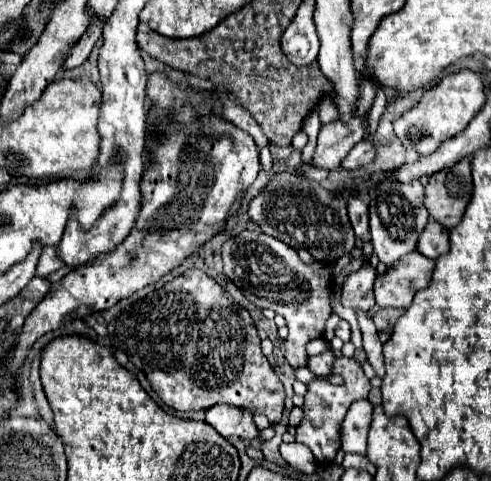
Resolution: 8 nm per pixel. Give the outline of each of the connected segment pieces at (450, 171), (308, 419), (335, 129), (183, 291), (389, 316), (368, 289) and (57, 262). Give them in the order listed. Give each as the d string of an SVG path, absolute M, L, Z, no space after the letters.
M471 157L437 171L425 185L425 207L429 217L447 229L455 227L471 199L471 189Z
M337 357L331 373L329 375L341 375L345 379L343 385L335 387L329 383L327 377L319 377L311 383L307 383L307 393L305 393L305 405L303 405L303 421L297 425L295 441L307 445L311 453L315 455L317 463L331 463L341 449L341 421L349 409L349 405L357 399L365 399L371 391L371 383L365 377L361 363L357 363L353 357Z
M353 117L345 125L337 121L323 125L319 131L313 165L329 171L339 169L341 159L351 151L355 143L359 143L365 137L367 127L369 127L367 117Z
M187 269L161 289L127 305L107 327L111 347L123 351L129 361L147 375L153 391L175 411L207 411L215 403L231 403L251 413L265 415L271 423L281 421L283 383L261 353L261 339L249 315L231 313L229 295L201 269Z
M379 309L379 311L375 313L373 321L375 321L375 325L377 325L381 343L385 343L385 341L391 337L393 325L395 325L395 321L399 319L401 313L403 313L403 311L395 311L395 309Z
M363 265L359 271L349 273L341 285L341 303L345 307L369 311L375 305L375 297L373 297L375 277L377 273L373 265Z
M45 247L37 265L37 275L39 277L47 277L49 273L55 273L57 269L61 269L65 263L61 263L61 259L57 259L57 249L55 247Z

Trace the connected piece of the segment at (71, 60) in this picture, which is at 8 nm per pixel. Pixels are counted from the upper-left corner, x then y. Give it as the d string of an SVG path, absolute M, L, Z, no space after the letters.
M93 19L93 23L89 25L89 29L85 31L85 35L77 41L77 45L73 47L73 51L71 51L69 57L65 59L63 71L69 71L69 69L79 67L79 65L87 59L87 55L89 55L91 49L93 49L93 45L97 43L97 39L99 39L101 33L103 33L103 23L105 23L105 19Z

